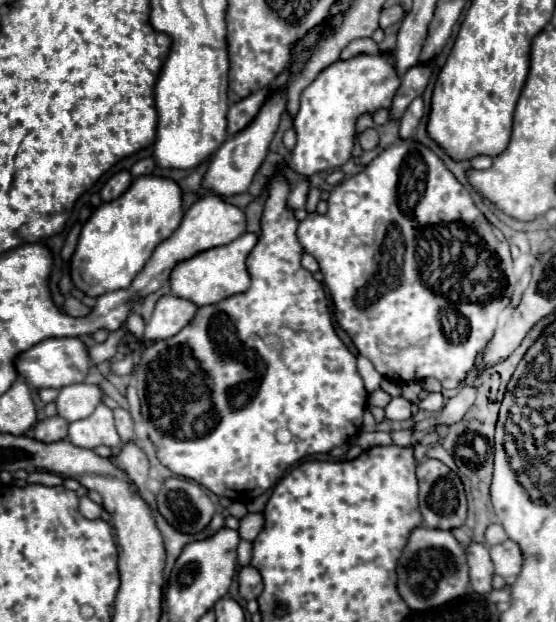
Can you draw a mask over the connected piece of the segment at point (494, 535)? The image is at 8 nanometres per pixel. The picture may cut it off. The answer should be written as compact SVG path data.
M494 523L494 525L488 525L488 529L486 529L486 533L484 533L484 541L486 541L488 545L502 543L504 539L506 539L506 535L504 535L504 529L502 529L498 523Z

